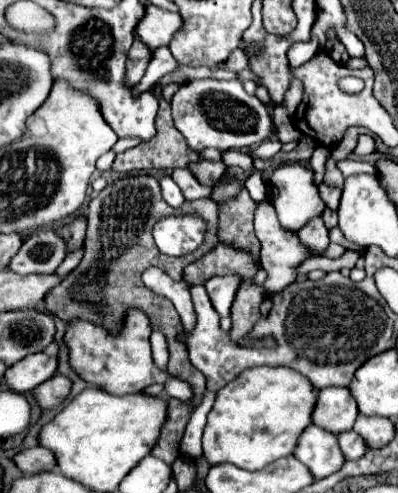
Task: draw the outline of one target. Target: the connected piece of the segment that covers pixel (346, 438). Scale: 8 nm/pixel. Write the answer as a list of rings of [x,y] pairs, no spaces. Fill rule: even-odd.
[[[353,430],[339,434],[337,442],[339,442],[339,448],[341,448],[345,460],[357,460],[367,450],[367,444],[363,444],[363,440],[359,440],[359,436],[355,436]]]

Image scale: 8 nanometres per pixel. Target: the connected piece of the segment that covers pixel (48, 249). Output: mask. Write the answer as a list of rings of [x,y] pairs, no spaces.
[[[39,230],[23,240],[21,250],[9,262],[9,270],[17,274],[53,274],[65,256],[65,242],[57,234]]]

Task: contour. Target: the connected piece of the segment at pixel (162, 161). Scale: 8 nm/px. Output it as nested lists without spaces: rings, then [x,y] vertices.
[[[153,88],[153,94],[157,96],[159,100],[159,112],[157,112],[157,120],[155,120],[155,126],[157,126],[157,134],[151,138],[151,142],[141,142],[139,146],[131,148],[131,150],[125,150],[123,154],[117,154],[115,156],[115,162],[113,162],[113,170],[115,172],[133,172],[133,170],[173,170],[173,168],[187,168],[191,162],[197,162],[199,160],[199,154],[197,152],[191,152],[191,148],[187,148],[183,136],[179,136],[179,132],[175,132],[175,126],[173,126],[173,120],[171,120],[171,106],[169,102],[161,96],[161,88]]]

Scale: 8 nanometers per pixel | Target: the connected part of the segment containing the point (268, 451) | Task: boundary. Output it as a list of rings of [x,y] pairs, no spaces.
[[[259,366],[243,370],[217,392],[203,432],[203,456],[209,464],[229,462],[243,470],[261,470],[293,452],[299,432],[311,424],[315,400],[311,382],[291,368]]]

